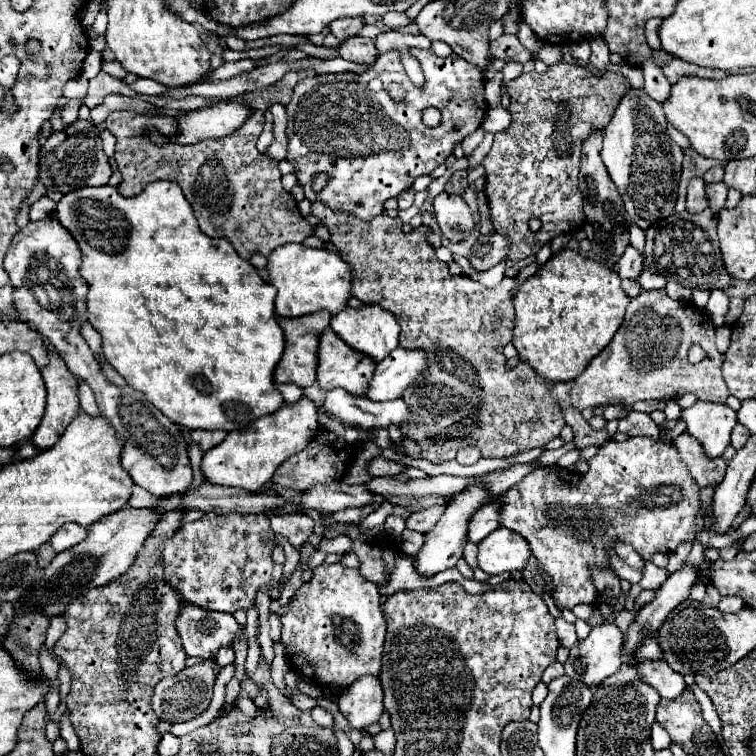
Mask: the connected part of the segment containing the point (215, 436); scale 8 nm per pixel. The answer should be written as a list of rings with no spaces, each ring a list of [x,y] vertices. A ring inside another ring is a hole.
[[[190,430],[190,440],[200,446],[202,452],[208,452],[210,448],[218,446],[226,438],[226,432],[222,430]]]

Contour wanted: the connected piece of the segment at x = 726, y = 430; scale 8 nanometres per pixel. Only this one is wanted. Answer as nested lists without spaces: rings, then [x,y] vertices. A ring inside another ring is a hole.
[[[702,400],[682,410],[680,418],[686,422],[686,432],[702,444],[708,458],[720,458],[724,454],[730,446],[730,434],[738,424],[738,416],[730,406]]]

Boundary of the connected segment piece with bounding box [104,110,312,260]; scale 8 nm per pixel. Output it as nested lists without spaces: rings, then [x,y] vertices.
[[[254,110],[250,120],[226,138],[186,146],[154,144],[148,136],[148,124],[148,116],[134,112],[110,112],[104,122],[104,128],[116,136],[114,160],[122,174],[116,190],[122,196],[136,196],[156,180],[176,182],[192,204],[200,230],[212,238],[230,240],[246,260],[252,252],[268,256],[276,246],[302,242],[312,234],[312,226],[300,216],[296,200],[280,184],[278,162],[262,156],[256,148],[264,128],[264,114],[260,110]]]

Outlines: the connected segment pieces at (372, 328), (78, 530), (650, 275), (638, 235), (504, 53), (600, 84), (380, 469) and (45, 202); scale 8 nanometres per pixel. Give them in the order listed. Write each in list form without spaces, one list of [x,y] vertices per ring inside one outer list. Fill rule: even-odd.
[[[362,304],[360,308],[344,308],[344,310],[340,310],[338,314],[332,316],[330,328],[348,346],[352,346],[358,352],[368,354],[376,362],[386,358],[398,346],[398,334],[400,334],[398,320],[388,310],[382,310],[382,306],[378,306],[378,304]]]
[[[66,524],[60,530],[56,530],[56,534],[50,538],[50,546],[56,552],[62,552],[62,550],[68,550],[74,544],[82,542],[84,538],[86,538],[86,528],[82,528],[78,524]]]
[[[644,270],[644,272],[640,274],[640,286],[642,286],[642,290],[664,288],[664,284],[666,284],[666,278],[664,278],[664,276],[654,274],[652,270]]]
[[[630,224],[630,244],[632,244],[634,248],[638,248],[638,250],[642,252],[645,240],[646,240],[645,231],[642,230],[642,228],[638,228],[636,224]]]
[[[502,34],[498,40],[494,40],[490,44],[490,52],[494,58],[508,62],[518,62],[518,64],[526,64],[530,60],[530,54],[524,50],[524,46],[518,42],[516,36],[510,34]]]
[[[566,62],[550,66],[548,74],[530,72],[508,84],[512,122],[506,130],[494,134],[494,144],[482,166],[486,168],[484,194],[490,206],[490,220],[498,232],[510,236],[510,260],[528,258],[554,236],[582,228],[582,194],[578,194],[580,146],[592,128],[604,130],[626,90],[628,80],[622,74],[608,72],[606,78],[596,78],[588,68]],[[546,76],[552,78],[552,110],[546,110]],[[530,218],[542,222],[540,232],[528,230]]]
[[[378,456],[368,462],[366,470],[370,472],[370,476],[396,476],[396,474],[400,474],[402,466],[398,462],[392,462],[392,460]]]
[[[42,196],[30,206],[30,220],[44,220],[48,216],[54,216],[54,210],[56,210],[56,202],[48,196]]]

